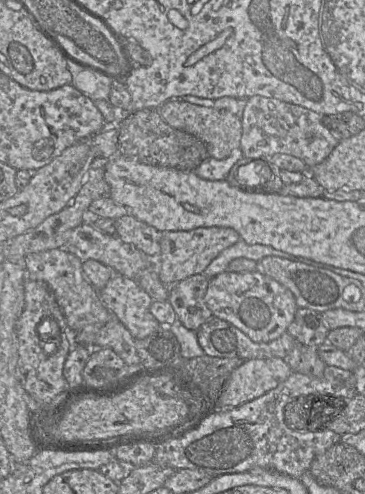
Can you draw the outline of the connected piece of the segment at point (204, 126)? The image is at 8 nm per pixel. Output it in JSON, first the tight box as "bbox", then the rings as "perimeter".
{"bbox":[160,99,241,159],"perimeter":[[[171,99],[161,105],[160,114],[173,128],[190,133],[202,140],[207,146],[208,154],[213,158],[225,159],[234,149],[240,147],[241,119],[228,110],[195,105],[181,99]]]}

